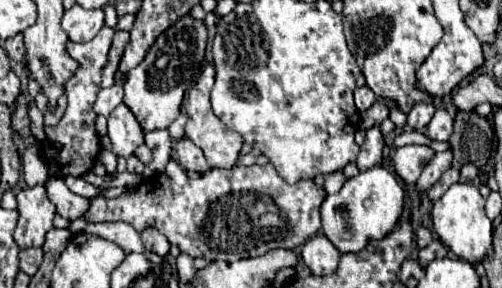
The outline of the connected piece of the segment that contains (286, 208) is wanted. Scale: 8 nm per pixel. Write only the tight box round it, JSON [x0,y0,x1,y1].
[84,159,326,261]

